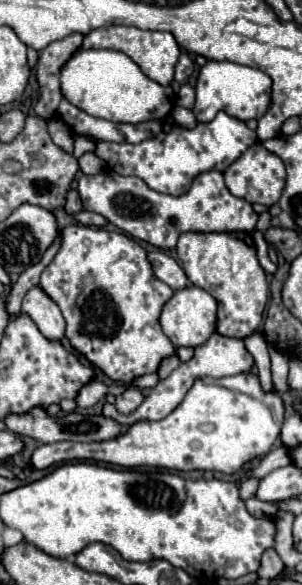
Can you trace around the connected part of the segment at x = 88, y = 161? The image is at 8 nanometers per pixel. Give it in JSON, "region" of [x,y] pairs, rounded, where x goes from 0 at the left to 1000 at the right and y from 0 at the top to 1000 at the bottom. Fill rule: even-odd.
{"region":[[[278,262],[258,272],[258,282],[265,282],[265,292],[285,299],[318,299],[351,289],[351,275],[338,275],[318,262]]]}

